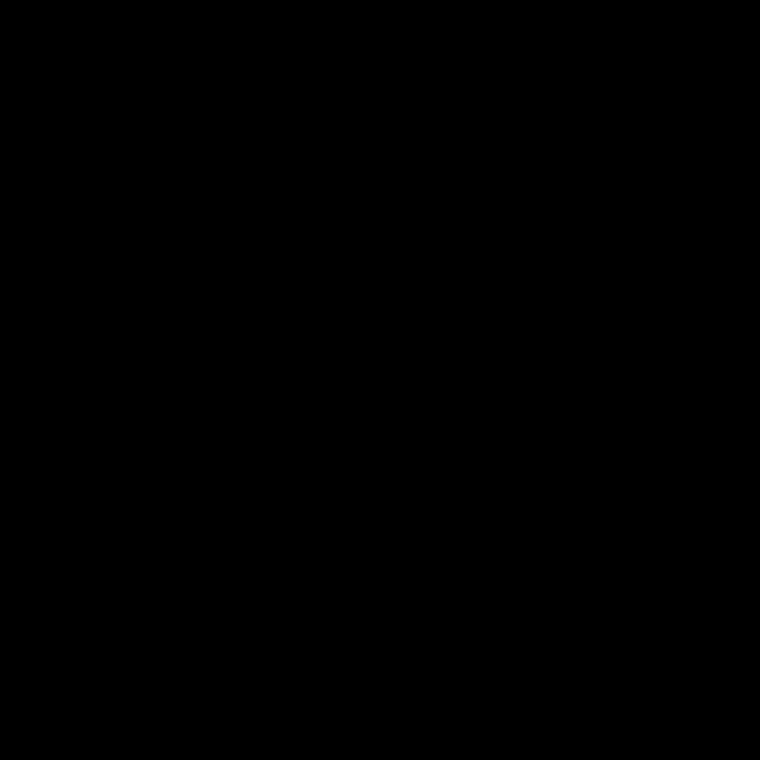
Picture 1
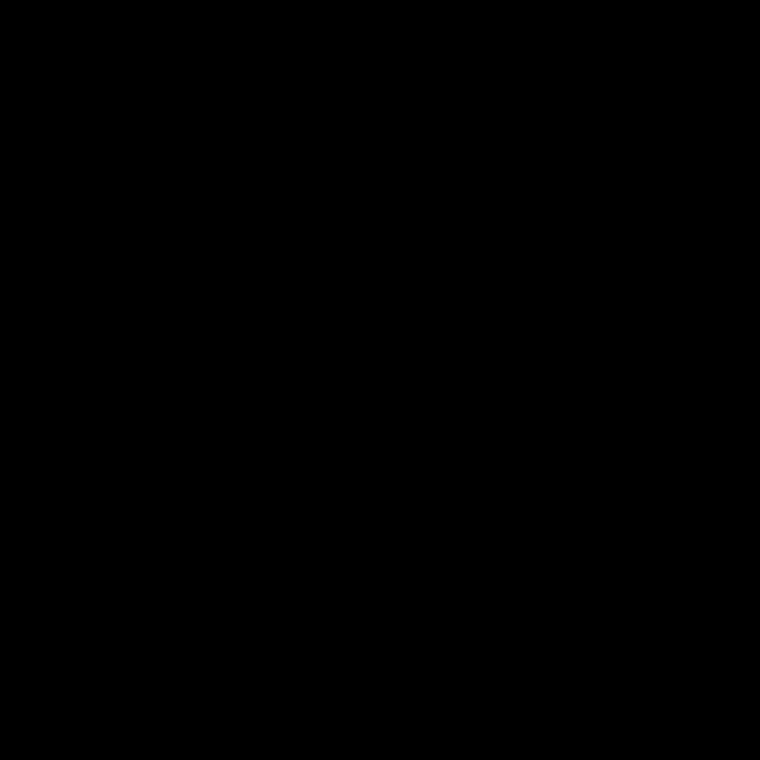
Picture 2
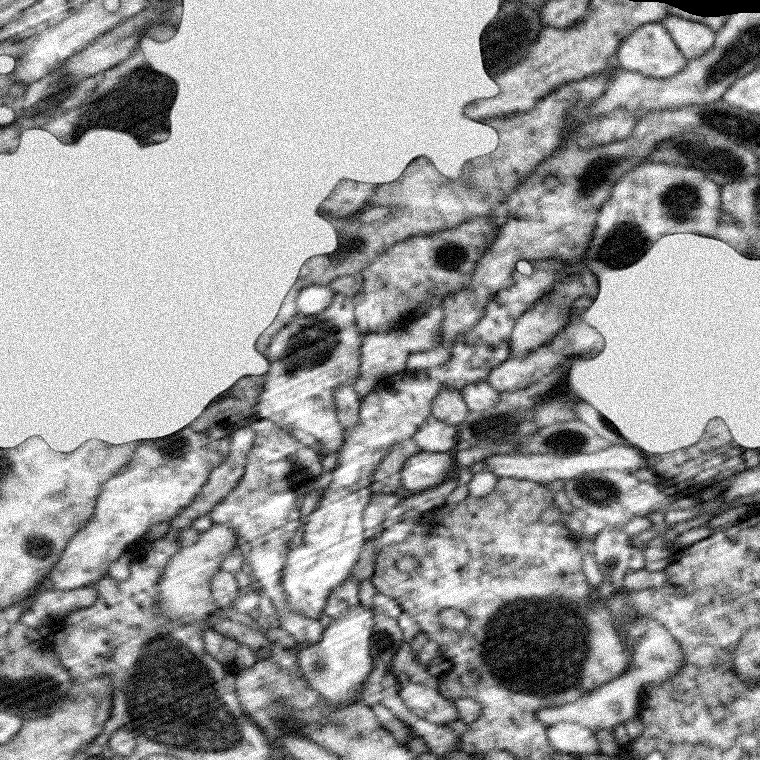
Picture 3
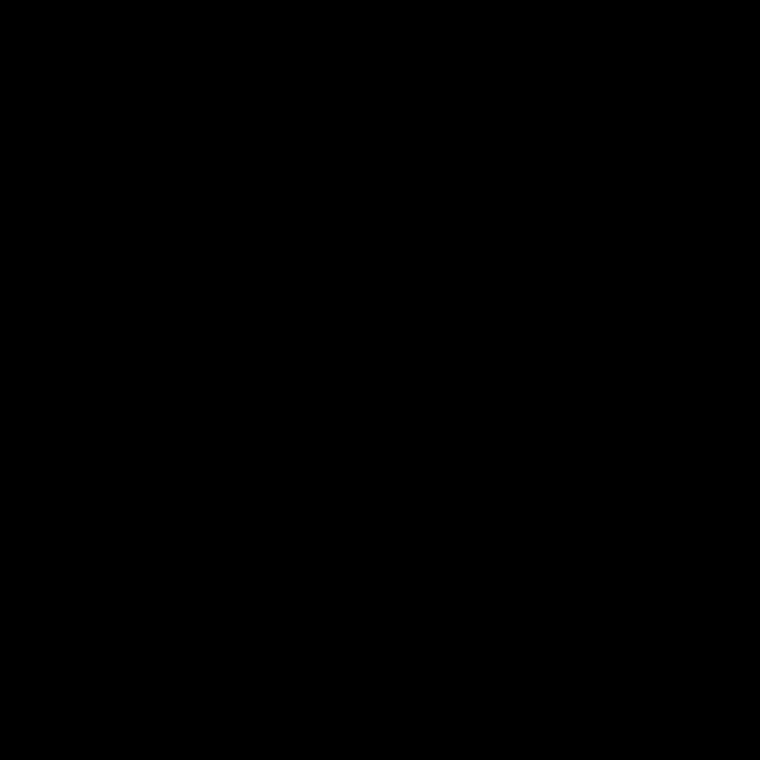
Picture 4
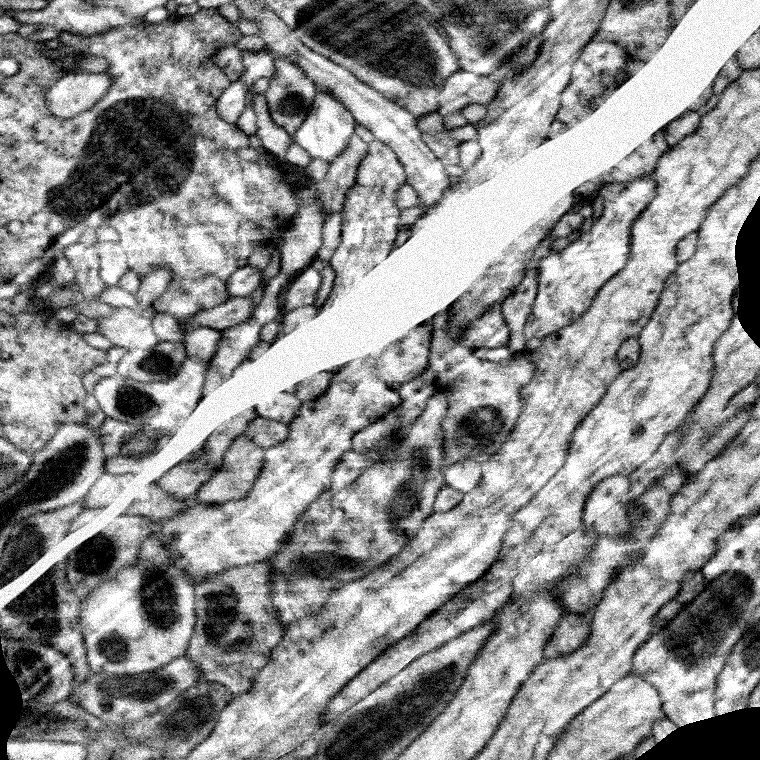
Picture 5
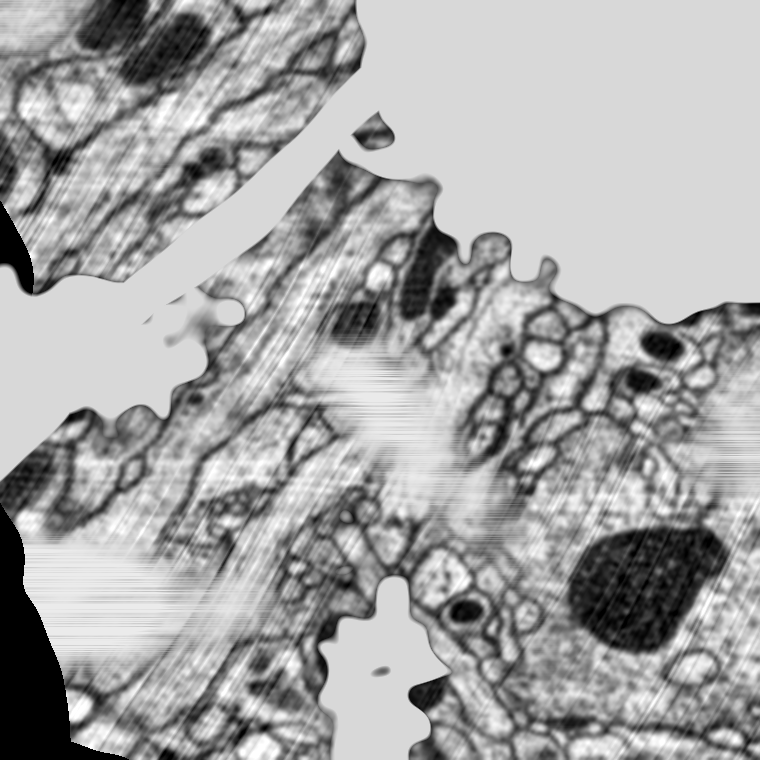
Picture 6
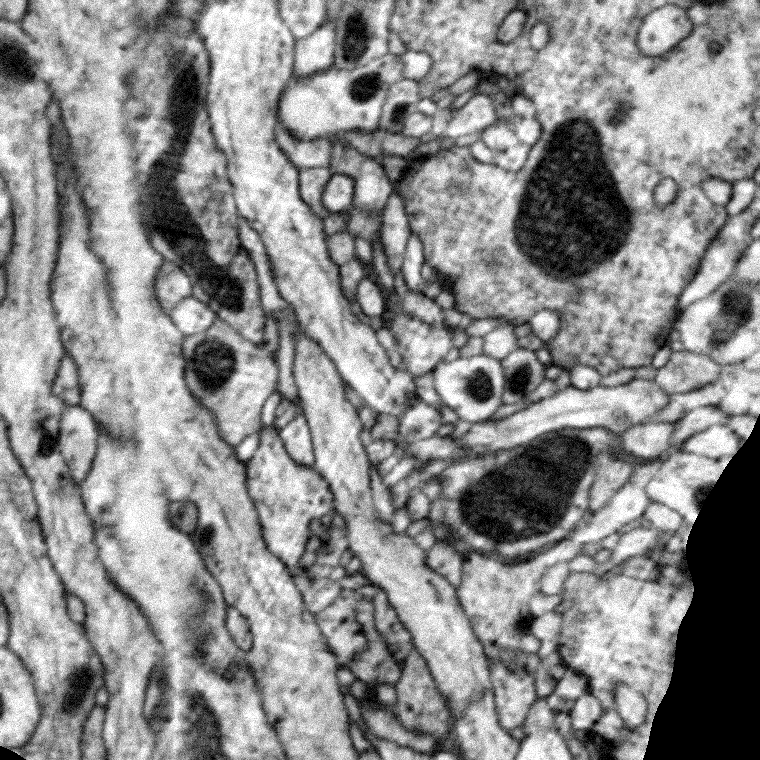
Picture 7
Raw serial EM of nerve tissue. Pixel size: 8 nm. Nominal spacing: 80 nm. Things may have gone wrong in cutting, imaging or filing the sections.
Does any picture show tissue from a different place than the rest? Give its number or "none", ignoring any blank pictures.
none

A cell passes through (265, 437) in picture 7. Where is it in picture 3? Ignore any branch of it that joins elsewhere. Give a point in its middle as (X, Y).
(177, 462)

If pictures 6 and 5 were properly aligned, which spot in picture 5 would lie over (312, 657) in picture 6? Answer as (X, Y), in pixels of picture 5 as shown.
(450, 53)

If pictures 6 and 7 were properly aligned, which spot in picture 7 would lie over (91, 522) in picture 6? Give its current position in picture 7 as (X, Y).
(267, 684)

